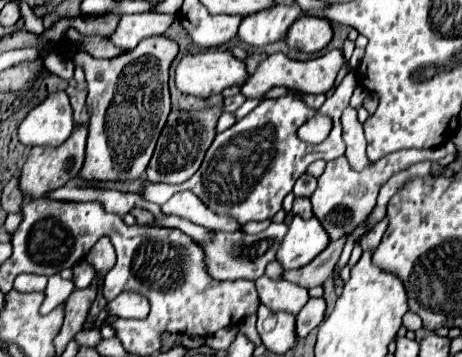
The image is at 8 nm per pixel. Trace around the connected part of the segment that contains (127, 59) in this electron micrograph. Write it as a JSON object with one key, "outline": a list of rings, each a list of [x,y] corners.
{"outline":[[[164,35],[142,39],[136,49],[116,59],[94,59],[80,51],[74,59],[84,67],[88,83],[90,131],[86,159],[80,171],[84,181],[132,181],[138,179],[152,157],[156,139],[170,111],[168,67],[178,53],[178,45]]]}

